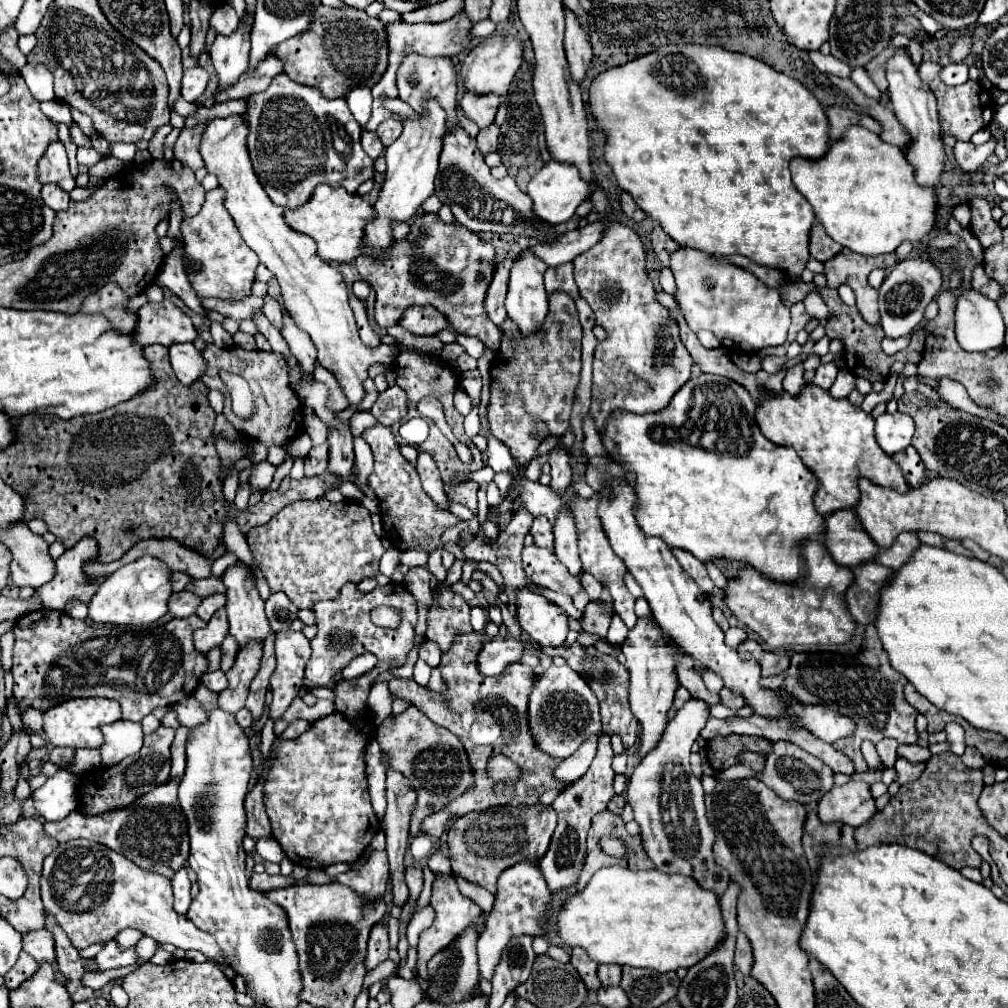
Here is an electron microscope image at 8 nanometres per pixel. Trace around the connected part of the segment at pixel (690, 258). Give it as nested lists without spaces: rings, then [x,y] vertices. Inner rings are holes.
[[[681,247],[679,251],[675,251],[671,255],[671,271],[673,271],[675,283],[677,283],[675,299],[683,307],[685,319],[693,331],[699,331],[699,329],[713,331],[715,337],[721,341],[721,345],[727,351],[747,351],[749,353],[749,351],[759,351],[765,347],[775,347],[775,345],[785,343],[787,329],[791,323],[789,309],[783,305],[783,301],[775,289],[765,287],[749,271],[741,271],[741,267],[735,267],[731,263],[727,265],[723,261],[715,263],[711,255],[689,249],[689,247]]]

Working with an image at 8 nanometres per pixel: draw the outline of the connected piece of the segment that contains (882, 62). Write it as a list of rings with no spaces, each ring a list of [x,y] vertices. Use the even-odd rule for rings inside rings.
[[[891,45],[891,47],[887,47],[887,51],[883,51],[881,55],[877,55],[875,59],[871,59],[871,61],[865,65],[869,77],[873,79],[873,83],[879,87],[879,91],[883,94],[885,94],[888,89],[885,65],[887,65],[887,59],[891,59],[891,55],[895,55],[895,51],[907,51],[907,47],[899,49],[899,47],[893,47],[893,45]]]

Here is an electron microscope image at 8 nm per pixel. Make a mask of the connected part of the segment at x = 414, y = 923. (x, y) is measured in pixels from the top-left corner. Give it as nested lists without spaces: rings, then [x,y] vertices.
[[[427,905],[425,909],[417,911],[417,913],[411,917],[411,921],[409,921],[409,925],[407,925],[407,941],[409,941],[409,947],[417,945],[419,933],[421,933],[423,929],[427,929],[431,923],[433,923],[433,909],[431,909],[429,905]]]

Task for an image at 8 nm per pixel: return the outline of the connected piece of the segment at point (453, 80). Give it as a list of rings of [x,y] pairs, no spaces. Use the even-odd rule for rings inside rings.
[[[407,51],[407,57],[403,59],[399,71],[397,71],[397,89],[399,89],[399,97],[411,105],[411,109],[415,109],[419,115],[427,115],[427,111],[423,111],[423,101],[439,101],[439,105],[445,109],[447,113],[447,131],[453,131],[459,121],[457,121],[457,73],[455,73],[455,65],[451,59],[443,59],[443,57],[423,57],[423,55],[415,55],[413,51]]]

